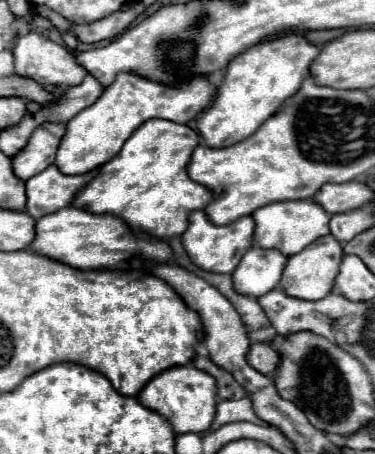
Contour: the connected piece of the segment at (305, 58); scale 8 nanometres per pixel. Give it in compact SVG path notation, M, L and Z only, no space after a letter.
M285 34L275 40L259 42L235 56L227 64L225 78L215 90L213 104L197 118L197 132L203 142L209 148L225 148L253 134L269 114L275 114L277 108L299 90L301 78L311 74L309 66L317 54L319 46L309 44L299 34Z

